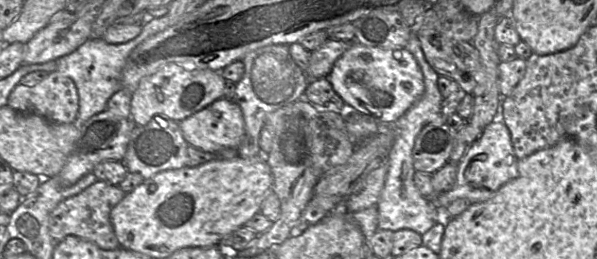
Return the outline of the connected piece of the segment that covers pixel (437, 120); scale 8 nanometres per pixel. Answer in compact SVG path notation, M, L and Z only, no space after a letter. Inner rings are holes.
M413 30L408 43L405 46L405 49L414 56L419 65L423 74L425 89L421 97L397 121L395 121L391 125L386 125L391 127L394 140L387 159L388 173L386 176L385 185L377 203L378 230L390 230L392 232L396 232L402 229L410 229L422 236L437 223L442 223L444 226L447 226L449 219L441 216L438 213L437 208L418 191L414 183L414 175L416 171L413 166L412 151L417 135L425 126L446 124L447 119L444 119L441 115L441 104L444 98L442 97L438 89L439 75L427 62L422 51L420 41Z

